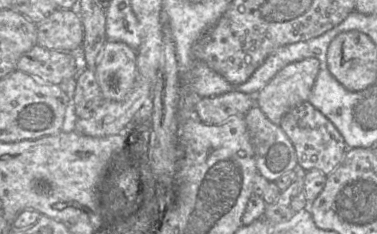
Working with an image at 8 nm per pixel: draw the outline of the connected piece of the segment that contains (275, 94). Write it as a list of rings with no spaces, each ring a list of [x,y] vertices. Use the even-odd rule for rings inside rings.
[[[316,58],[286,65],[255,96],[255,104],[275,125],[294,107],[308,101],[320,69]]]

